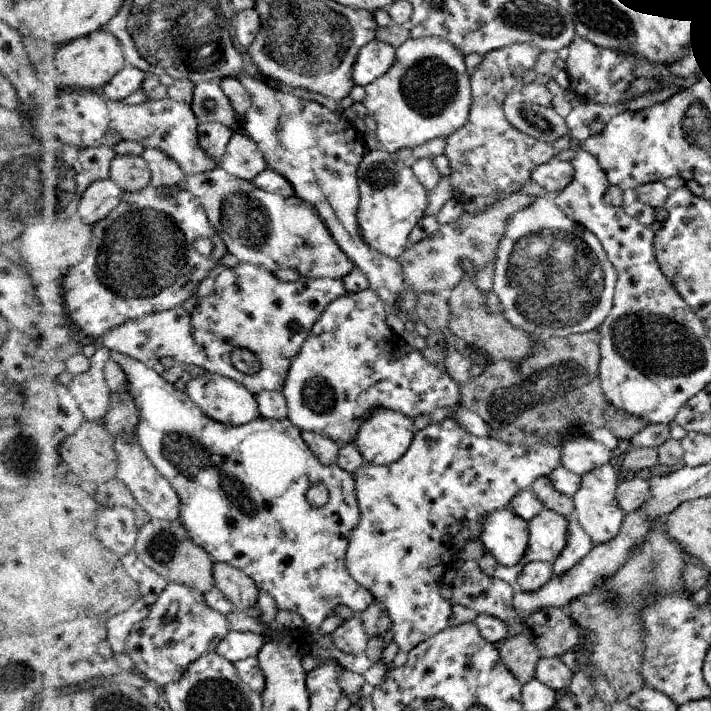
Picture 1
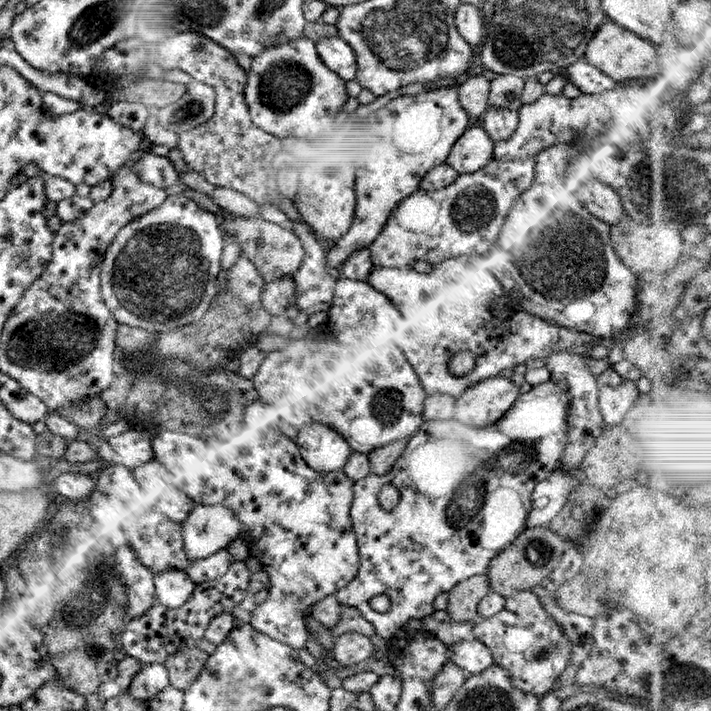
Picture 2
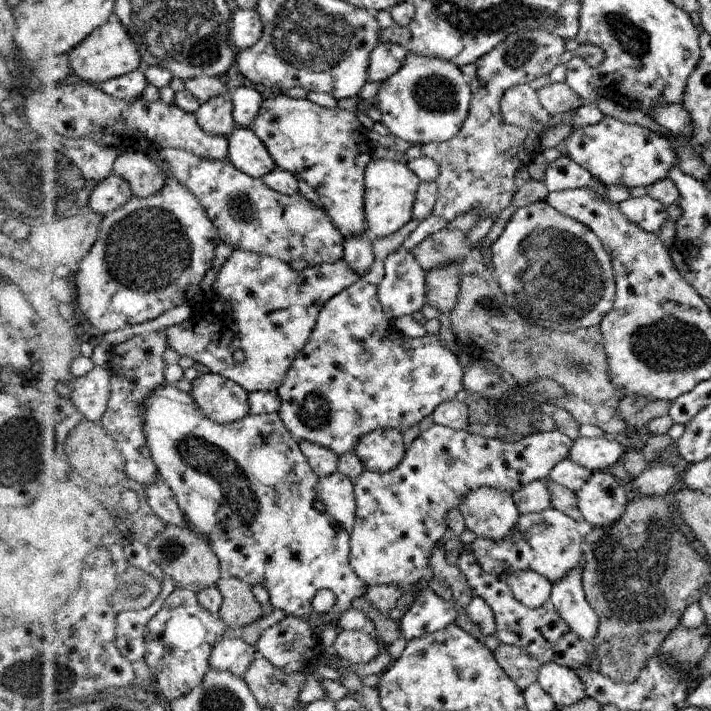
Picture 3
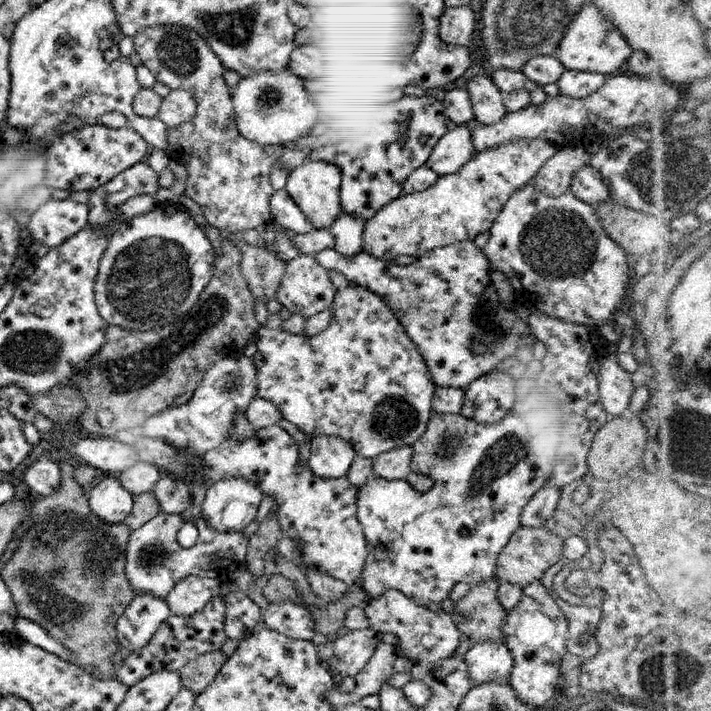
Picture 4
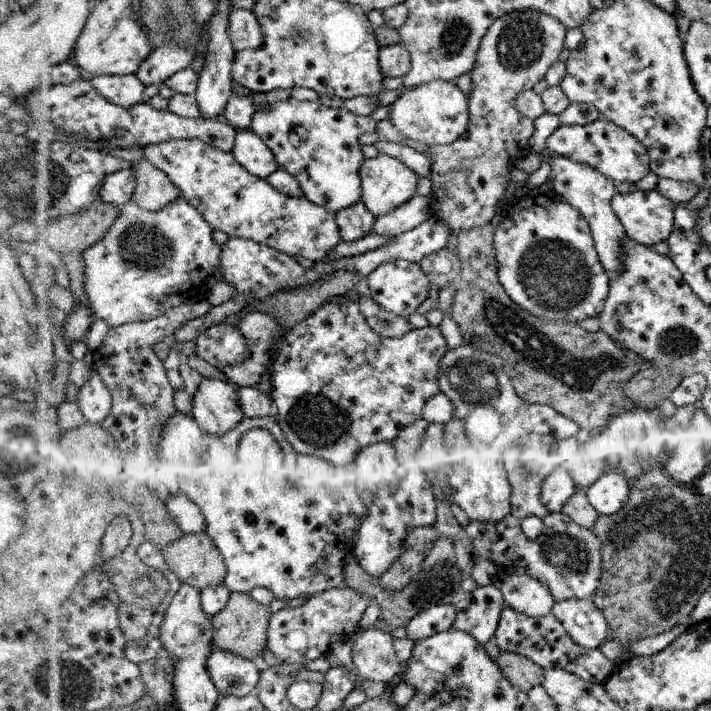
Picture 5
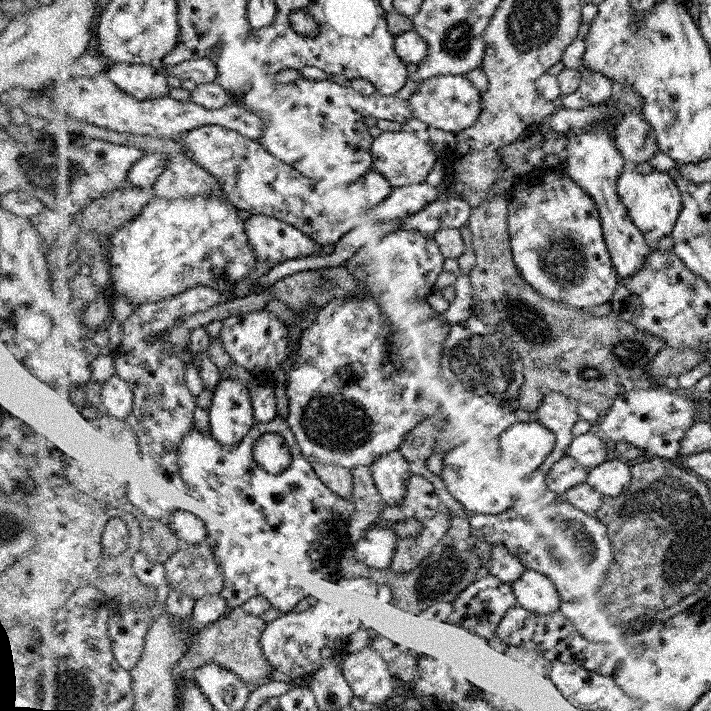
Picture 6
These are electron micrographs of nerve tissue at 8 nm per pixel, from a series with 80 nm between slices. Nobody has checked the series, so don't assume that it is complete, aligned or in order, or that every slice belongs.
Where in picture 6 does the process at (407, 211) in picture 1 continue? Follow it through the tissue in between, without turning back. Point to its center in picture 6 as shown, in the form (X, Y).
(404, 158)

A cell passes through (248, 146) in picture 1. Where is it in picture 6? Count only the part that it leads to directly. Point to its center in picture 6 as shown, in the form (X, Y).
(282, 138)

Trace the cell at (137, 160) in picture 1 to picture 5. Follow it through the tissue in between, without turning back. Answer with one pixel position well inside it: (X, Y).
(157, 191)

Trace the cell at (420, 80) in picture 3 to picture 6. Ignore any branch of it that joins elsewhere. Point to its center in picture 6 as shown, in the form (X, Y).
(449, 103)

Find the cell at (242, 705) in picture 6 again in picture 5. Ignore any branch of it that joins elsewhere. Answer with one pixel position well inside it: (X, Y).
(234, 676)

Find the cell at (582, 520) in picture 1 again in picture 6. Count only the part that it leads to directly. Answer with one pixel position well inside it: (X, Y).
(612, 478)

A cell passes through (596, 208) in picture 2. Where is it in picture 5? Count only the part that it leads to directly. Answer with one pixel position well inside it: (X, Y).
(121, 189)

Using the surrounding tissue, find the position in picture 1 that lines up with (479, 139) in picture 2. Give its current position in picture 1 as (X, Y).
(236, 143)

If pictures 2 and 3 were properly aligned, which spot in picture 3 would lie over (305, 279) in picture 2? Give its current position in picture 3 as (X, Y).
(410, 283)

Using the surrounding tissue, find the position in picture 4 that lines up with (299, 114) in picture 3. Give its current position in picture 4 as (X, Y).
(406, 113)

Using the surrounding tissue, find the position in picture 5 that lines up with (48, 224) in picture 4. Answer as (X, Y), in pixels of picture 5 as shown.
(653, 217)

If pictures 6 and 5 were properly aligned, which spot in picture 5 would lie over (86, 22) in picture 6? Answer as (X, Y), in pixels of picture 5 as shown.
(68, 30)

